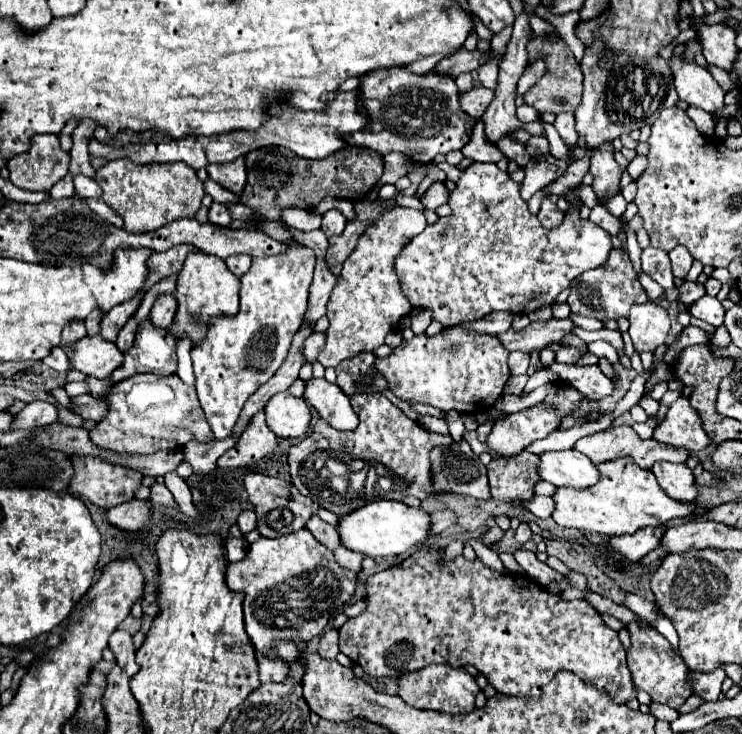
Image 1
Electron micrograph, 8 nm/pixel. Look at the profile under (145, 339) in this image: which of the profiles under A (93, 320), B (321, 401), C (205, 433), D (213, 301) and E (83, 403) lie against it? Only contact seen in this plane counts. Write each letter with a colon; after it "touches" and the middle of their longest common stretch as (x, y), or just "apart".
A: apart
B: apart
C: touches (136, 374)
D: touches (172, 335)
E: touches (96, 396)

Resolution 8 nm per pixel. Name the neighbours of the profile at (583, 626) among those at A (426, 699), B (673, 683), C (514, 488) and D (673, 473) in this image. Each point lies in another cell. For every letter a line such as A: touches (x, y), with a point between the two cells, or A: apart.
A: touches (428, 666)
B: touches (629, 671)
C: apart
D: apart

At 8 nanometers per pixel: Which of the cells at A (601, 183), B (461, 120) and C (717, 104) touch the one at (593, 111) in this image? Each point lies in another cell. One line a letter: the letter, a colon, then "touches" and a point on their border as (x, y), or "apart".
A: touches (602, 144)
B: apart
C: touches (672, 80)

